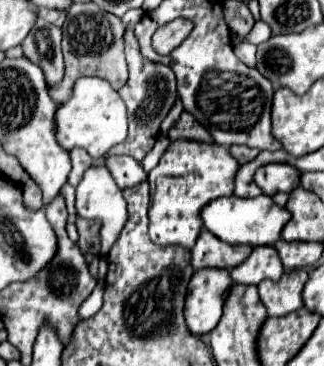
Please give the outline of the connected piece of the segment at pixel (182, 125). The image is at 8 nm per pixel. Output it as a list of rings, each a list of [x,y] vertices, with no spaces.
[[[185,110],[181,112],[179,120],[171,126],[167,136],[169,136],[169,140],[177,140],[177,138],[191,138],[191,140],[201,140],[201,142],[213,140],[211,134],[207,134],[207,130]]]

